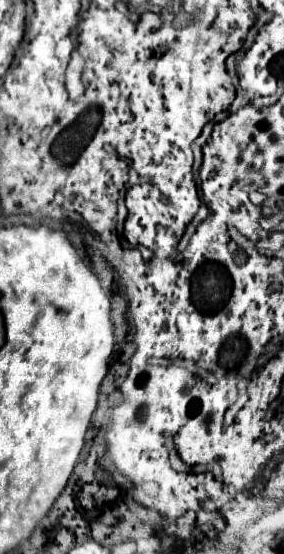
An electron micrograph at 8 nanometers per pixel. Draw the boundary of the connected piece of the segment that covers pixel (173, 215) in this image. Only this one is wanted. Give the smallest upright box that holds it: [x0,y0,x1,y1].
[124,167,200,255]

